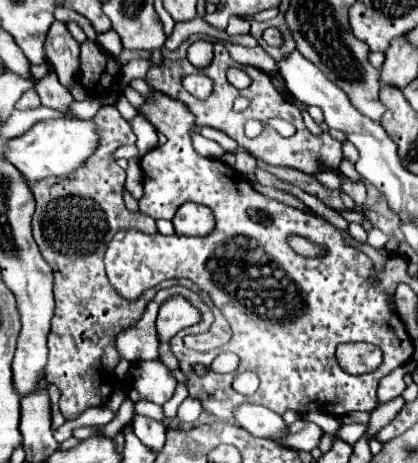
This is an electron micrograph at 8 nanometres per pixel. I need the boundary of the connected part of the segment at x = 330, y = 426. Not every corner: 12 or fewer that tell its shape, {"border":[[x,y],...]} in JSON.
{"border":[[320,411],[304,418],[336,438],[342,418]]}

